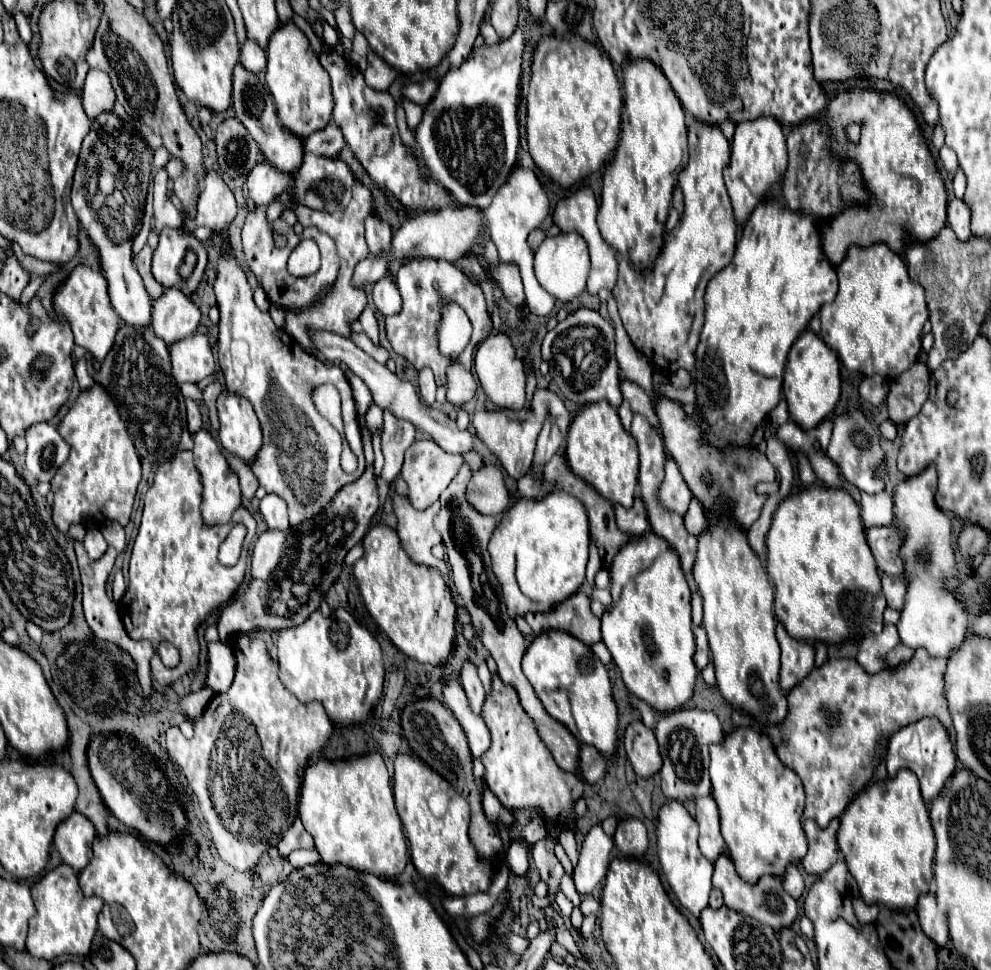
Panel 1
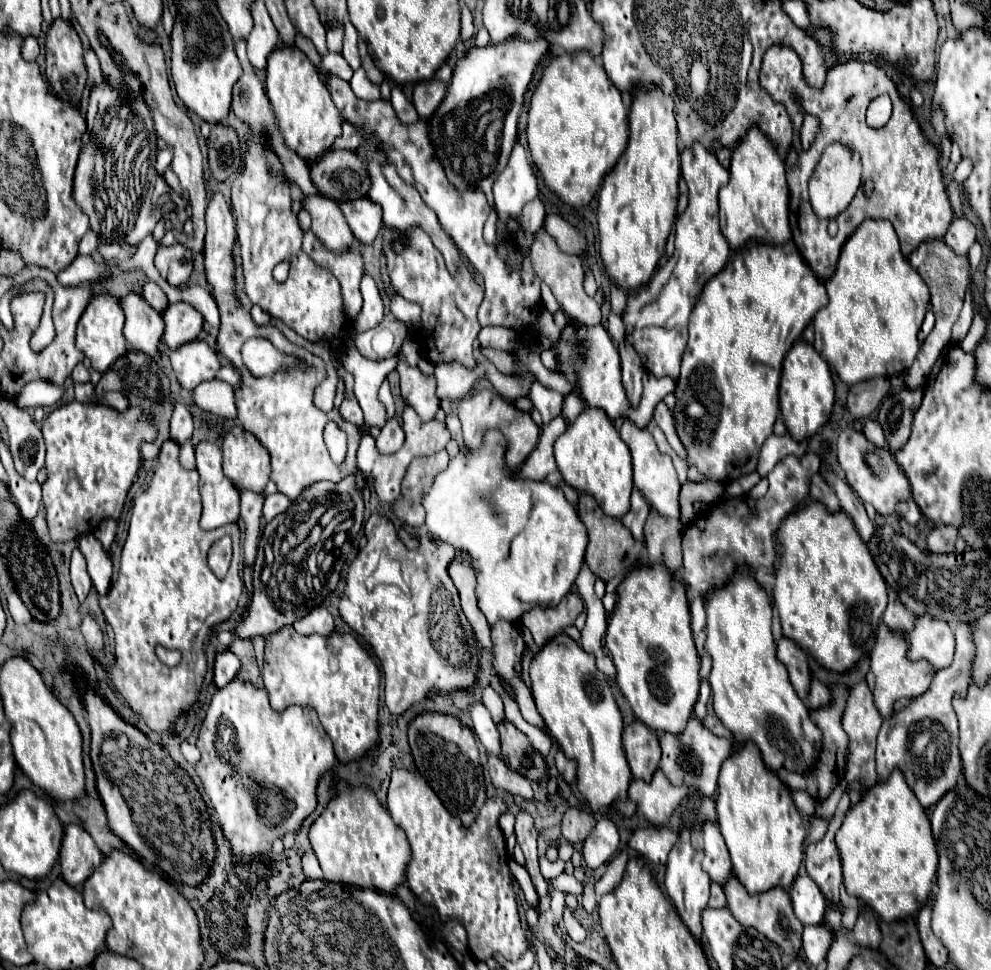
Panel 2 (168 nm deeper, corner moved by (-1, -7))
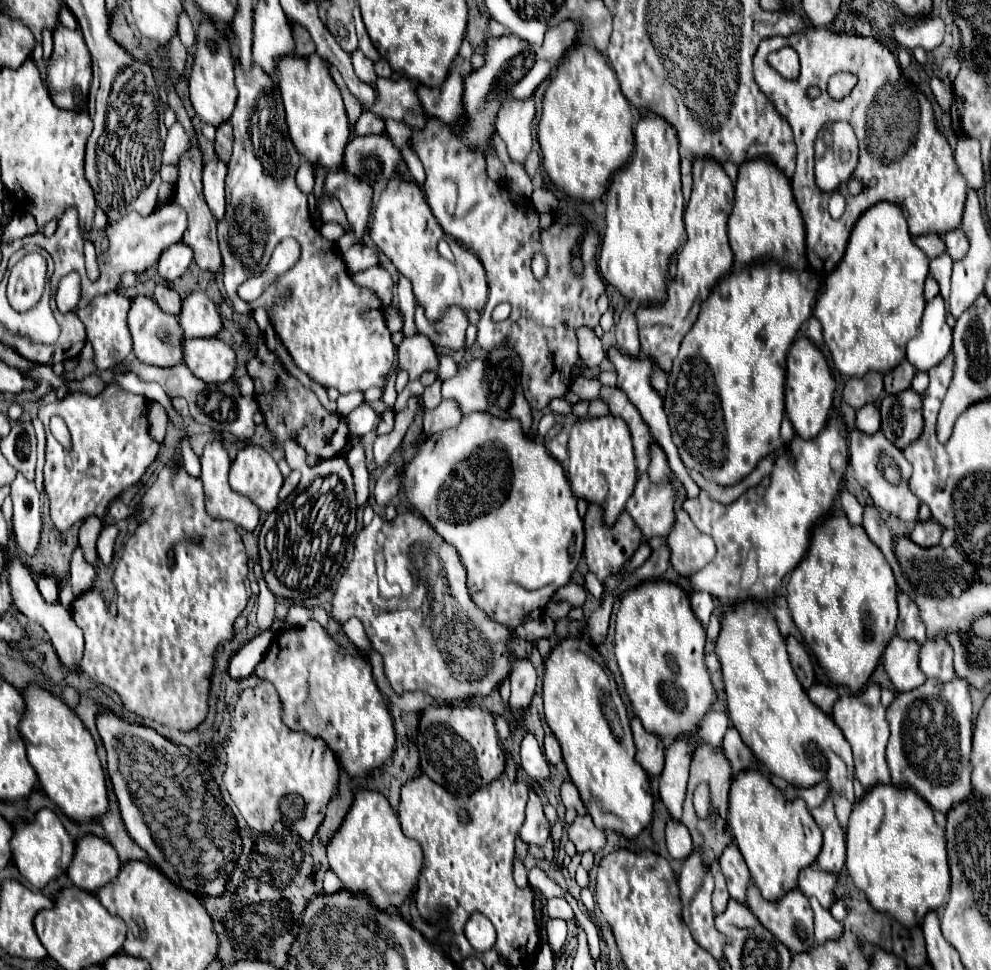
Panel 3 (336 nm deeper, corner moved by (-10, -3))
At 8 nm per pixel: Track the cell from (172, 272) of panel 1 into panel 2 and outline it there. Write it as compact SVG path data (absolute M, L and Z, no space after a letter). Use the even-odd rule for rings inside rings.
M175 243L171 247L159 247L155 255L155 267L159 269L163 279L169 279L173 287L181 287L191 275L193 259L185 245Z

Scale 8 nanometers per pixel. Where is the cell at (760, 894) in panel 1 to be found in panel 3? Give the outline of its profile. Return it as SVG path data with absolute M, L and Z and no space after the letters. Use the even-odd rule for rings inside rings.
M750 885L746 905L752 909L752 913L758 917L758 921L766 929L770 929L770 933L774 933L774 937L778 937L792 953L802 953L802 951L812 949L812 945L814 945L812 907L810 907L808 897L804 893L800 893L800 889L786 893L786 897L782 897L782 901L778 901L778 903L770 903L762 897L762 893L756 889L756 885Z

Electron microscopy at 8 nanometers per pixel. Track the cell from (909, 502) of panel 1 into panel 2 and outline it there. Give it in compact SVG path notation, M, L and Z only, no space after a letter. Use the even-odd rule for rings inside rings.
M931 615L915 617L913 629L905 631L909 659L927 659L933 669L943 669L953 661L955 635L949 623Z

